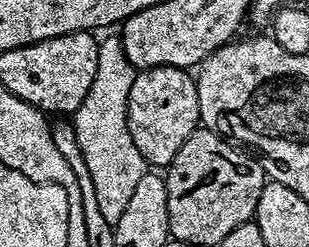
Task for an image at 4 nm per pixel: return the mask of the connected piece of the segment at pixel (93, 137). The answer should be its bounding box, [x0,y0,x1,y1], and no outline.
[73,35,149,226]

